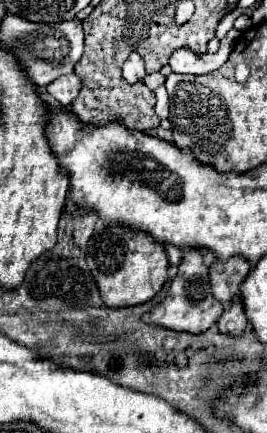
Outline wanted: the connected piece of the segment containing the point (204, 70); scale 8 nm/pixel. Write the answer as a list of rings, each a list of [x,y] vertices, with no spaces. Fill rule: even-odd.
[[[232,28],[226,38],[220,42],[218,52],[216,54],[194,54],[188,48],[180,48],[170,56],[170,68],[172,72],[182,72],[182,74],[208,74],[212,70],[216,70],[218,66],[222,66],[233,50],[235,41],[240,36],[241,32]]]

